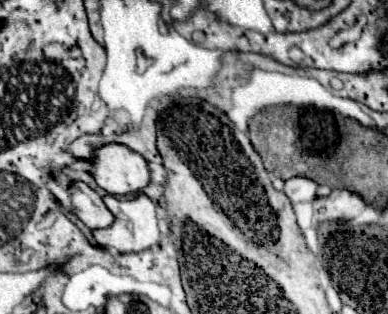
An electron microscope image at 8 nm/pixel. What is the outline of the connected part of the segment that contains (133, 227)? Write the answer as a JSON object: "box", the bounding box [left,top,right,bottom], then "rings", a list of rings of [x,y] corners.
{"box":[93,193,161,253],"rings":[[[143,193],[135,195],[135,197],[105,195],[103,201],[109,207],[109,211],[115,215],[115,223],[107,229],[93,231],[93,237],[97,239],[99,245],[115,249],[119,253],[137,253],[137,251],[145,251],[145,249],[159,243],[161,233],[159,233],[159,227],[157,227],[157,207],[147,195],[143,195]]]}

